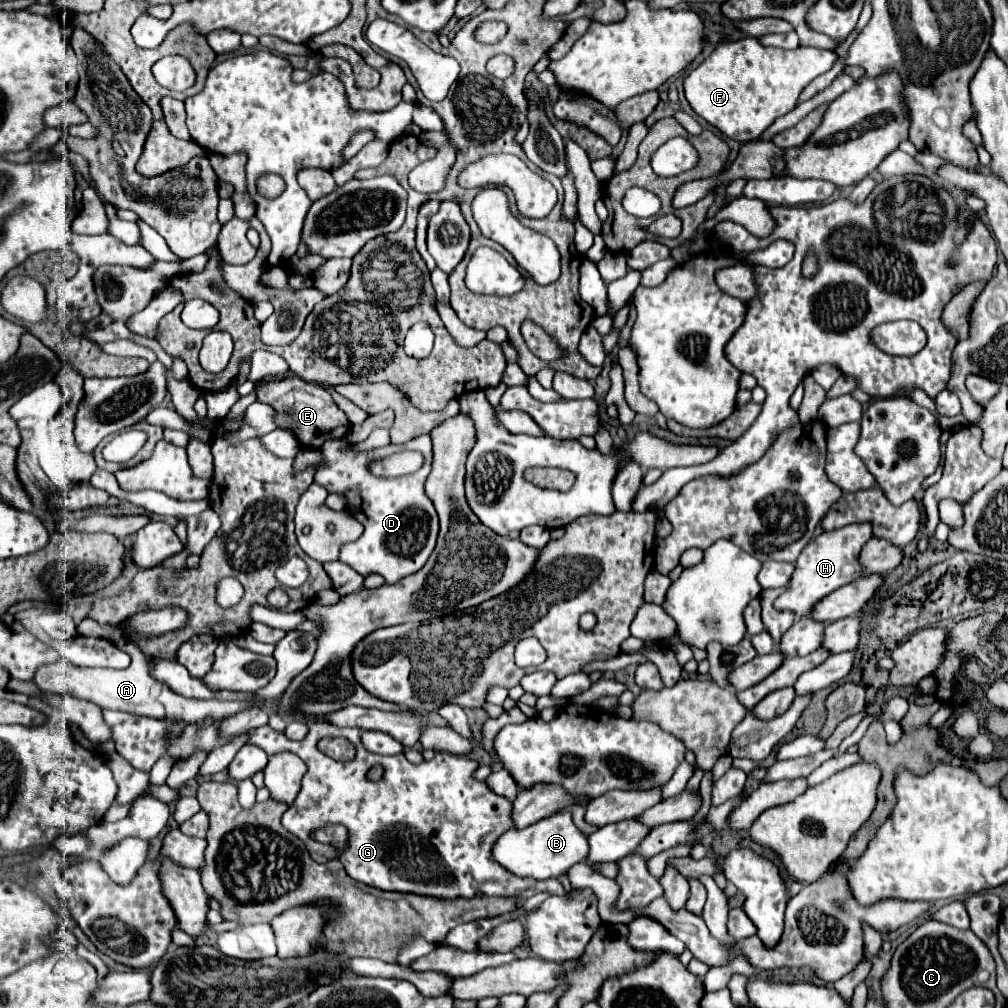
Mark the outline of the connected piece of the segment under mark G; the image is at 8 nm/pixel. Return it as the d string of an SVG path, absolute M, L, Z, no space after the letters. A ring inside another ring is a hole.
M307 719L309 733L301 741L291 741L285 737L285 733L273 731L269 725L255 727L245 731L247 737L245 745L257 745L267 755L277 755L283 751L295 753L301 757L307 765L307 773L303 777L303 793L299 793L297 801L283 813L283 827L297 835L313 859L327 861L331 857L331 849L327 845L321 845L309 837L313 829L325 827L329 823L341 823L349 831L347 847L339 853L339 861L343 863L349 877L355 881L361 881L365 885L383 889L383 891L401 891L401 893L417 893L425 897L437 897L437 899L457 899L457 897L515 897L519 903L525 899L537 895L537 893L549 893L549 895L567 895L563 891L561 883L557 879L519 879L505 871L501 865L491 861L491 839L497 839L505 831L513 827L511 823L511 803L507 799L501 799L495 795L483 781L475 781L471 775L477 769L477 763L469 757L459 757L453 753L435 753L431 761L421 761L419 765L413 765L405 759L405 755L373 755L371 751L365 751L361 745L361 729L359 727L333 727L331 723L325 723L321 719ZM321 737L345 737L357 747L357 757L349 763L339 763L327 755L323 755L317 749L317 741ZM373 765L383 765L385 775L381 781L373 783L367 779L367 771Z

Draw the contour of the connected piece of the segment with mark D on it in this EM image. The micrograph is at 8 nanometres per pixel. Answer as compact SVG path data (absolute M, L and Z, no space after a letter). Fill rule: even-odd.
M429 435L415 437L403 445L387 445L381 449L355 453L347 447L345 439L329 439L321 447L325 457L325 467L321 467L315 475L315 483L327 487L329 493L341 493L347 497L351 513L365 525L365 533L355 543L347 543L341 547L339 559L353 567L357 573L367 577L369 573L379 573L387 583L397 583L399 579L419 571L435 549L439 519L431 499L425 495L425 479L431 471L433 459L433 443ZM397 451L421 451L425 455L425 463L417 473L405 477L375 477L369 471L369 463L377 459L385 459L385 455Z

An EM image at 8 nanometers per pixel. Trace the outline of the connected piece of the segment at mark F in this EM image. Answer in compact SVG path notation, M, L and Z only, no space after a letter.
M745 37L719 45L699 67L695 67L683 81L685 97L693 111L721 133L739 143L749 143L755 141L777 117L793 111L799 93L815 77L827 73L837 59L837 53L827 49L797 47L787 51L779 47L763 47L757 39Z

